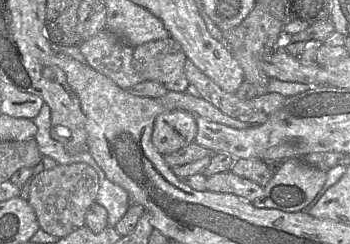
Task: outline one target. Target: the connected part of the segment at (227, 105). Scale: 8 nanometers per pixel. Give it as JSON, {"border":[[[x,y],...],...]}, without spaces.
{"border":[[[188,58],[185,61],[184,72],[189,84],[197,90],[200,97],[226,115],[251,125],[267,122],[286,99],[276,92],[268,92],[252,99],[240,99],[236,93],[223,91]]]}

